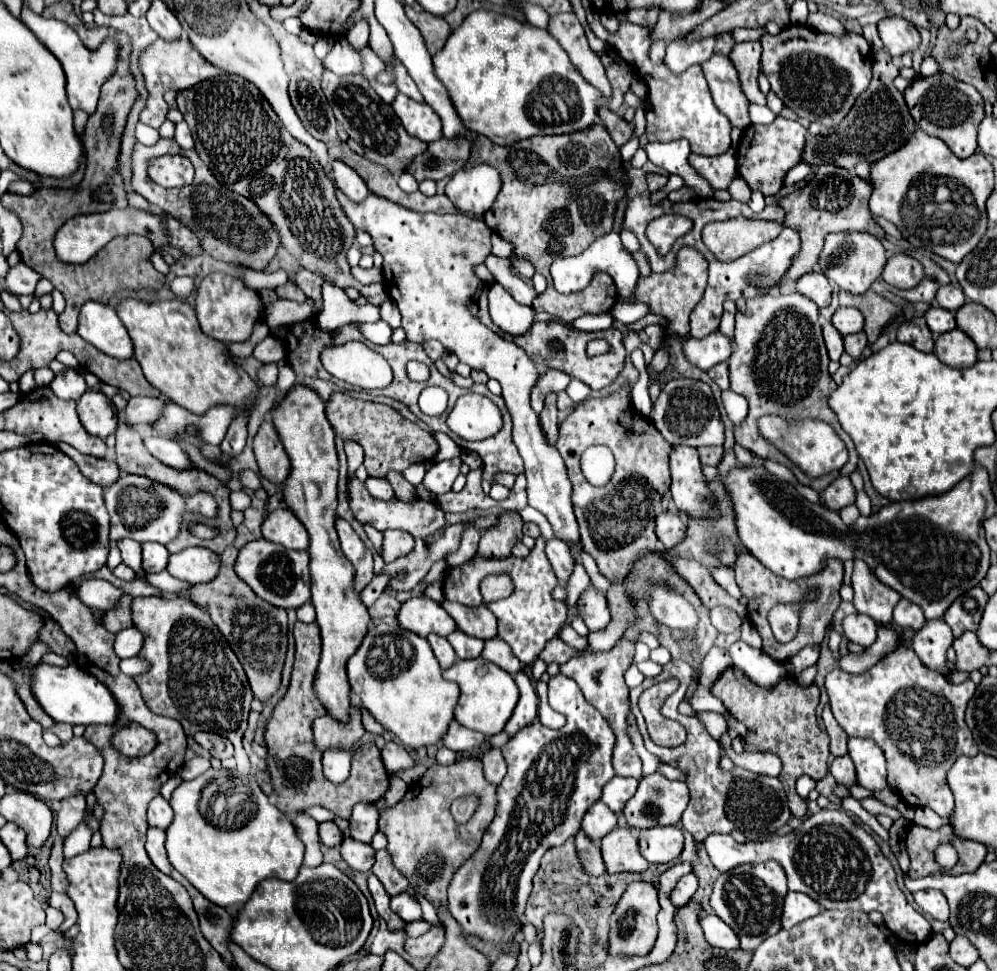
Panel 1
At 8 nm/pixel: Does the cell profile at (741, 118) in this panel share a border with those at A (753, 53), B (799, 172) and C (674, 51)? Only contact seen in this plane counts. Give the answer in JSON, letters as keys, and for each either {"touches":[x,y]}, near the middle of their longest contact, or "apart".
{"A":{"touches":[738,79]},"B":"apart","C":{"touches":[708,59]}}

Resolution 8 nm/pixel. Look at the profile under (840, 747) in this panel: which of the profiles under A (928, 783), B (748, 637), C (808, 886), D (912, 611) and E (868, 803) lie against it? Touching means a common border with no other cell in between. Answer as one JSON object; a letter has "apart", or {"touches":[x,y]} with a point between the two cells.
{"A":{"touches":[838,721]},"B":"apart","C":"apart","D":"apart","E":"apart"}

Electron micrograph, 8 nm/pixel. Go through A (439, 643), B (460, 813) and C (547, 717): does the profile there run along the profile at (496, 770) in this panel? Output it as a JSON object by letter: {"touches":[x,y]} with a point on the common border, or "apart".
{"A":"apart","B":"apart","C":"apart"}

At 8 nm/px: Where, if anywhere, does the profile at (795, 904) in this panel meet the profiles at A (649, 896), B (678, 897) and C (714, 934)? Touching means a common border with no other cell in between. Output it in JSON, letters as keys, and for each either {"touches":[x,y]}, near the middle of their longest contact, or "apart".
{"A":"apart","B":"apart","C":"apart"}

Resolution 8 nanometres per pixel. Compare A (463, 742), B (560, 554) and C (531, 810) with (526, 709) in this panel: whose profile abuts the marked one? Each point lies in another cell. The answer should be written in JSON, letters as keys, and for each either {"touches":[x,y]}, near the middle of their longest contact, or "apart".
{"A":"apart","B":"apart","C":{"touches":[524,727]}}

